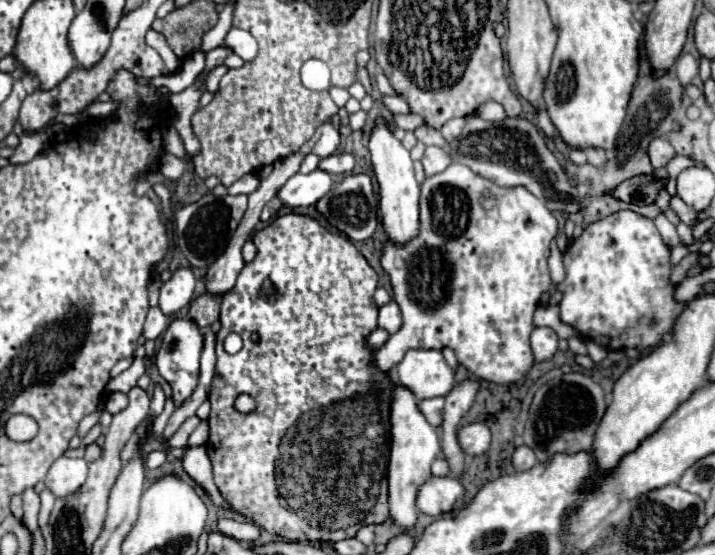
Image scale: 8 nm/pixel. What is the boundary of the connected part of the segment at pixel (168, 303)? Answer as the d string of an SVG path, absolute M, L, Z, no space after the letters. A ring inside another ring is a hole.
M177 268L171 280L161 286L161 294L159 294L161 312L165 316L171 316L177 314L181 308L189 306L193 298L193 288L195 288L195 276L191 268Z

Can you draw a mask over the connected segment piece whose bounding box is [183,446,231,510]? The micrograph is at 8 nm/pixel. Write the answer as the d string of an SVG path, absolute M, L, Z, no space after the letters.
M187 446L185 448L185 456L183 456L183 466L185 466L185 472L197 484L201 484L209 492L209 496L213 498L213 502L217 506L227 508L227 510L231 508L229 502L219 494L219 490L217 490L217 486L213 482L213 476L211 476L211 460L207 456L207 448L205 446L195 446L195 448Z

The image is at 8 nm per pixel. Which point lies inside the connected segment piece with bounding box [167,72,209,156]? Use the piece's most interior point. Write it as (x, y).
(185, 103)

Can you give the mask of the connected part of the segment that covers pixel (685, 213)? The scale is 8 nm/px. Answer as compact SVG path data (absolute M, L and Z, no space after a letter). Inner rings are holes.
M671 198L671 208L679 214L679 218L681 218L681 222L685 222L687 226L697 226L699 224L699 218L697 218L697 212L693 210L693 208L689 208L681 198Z

